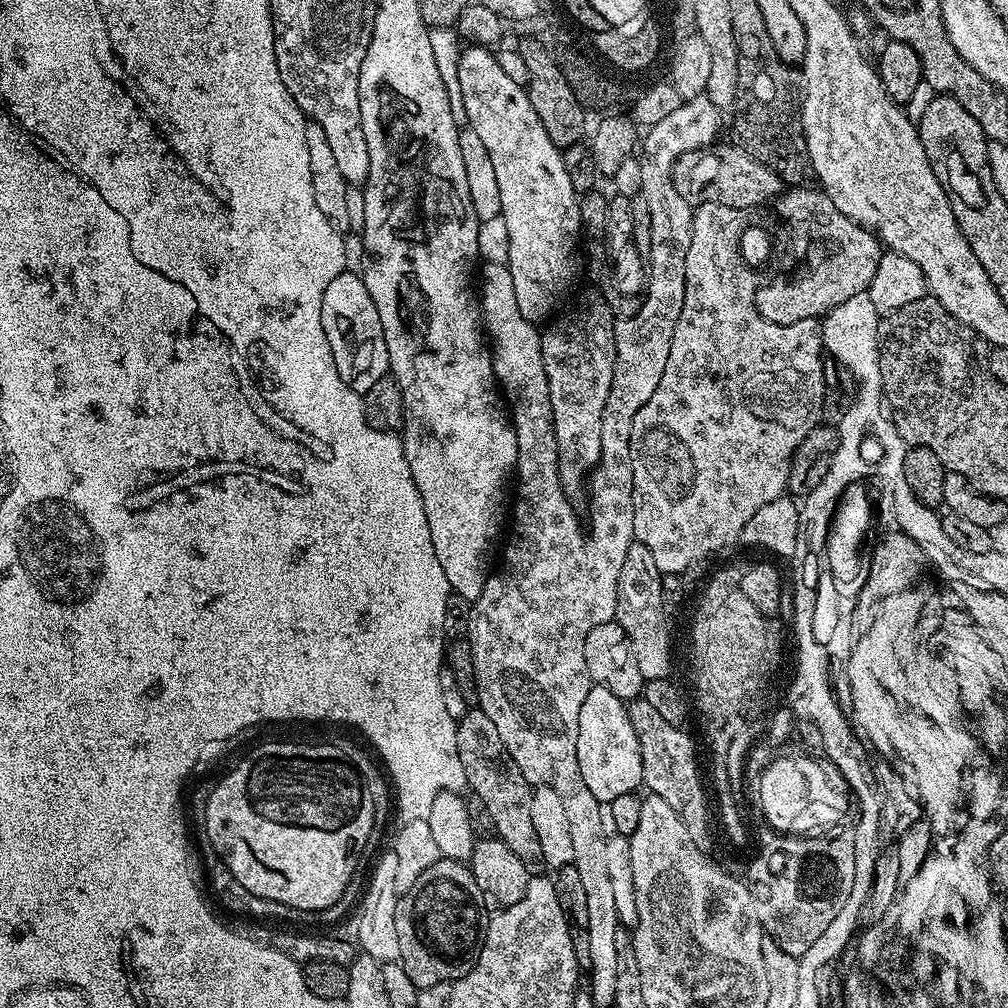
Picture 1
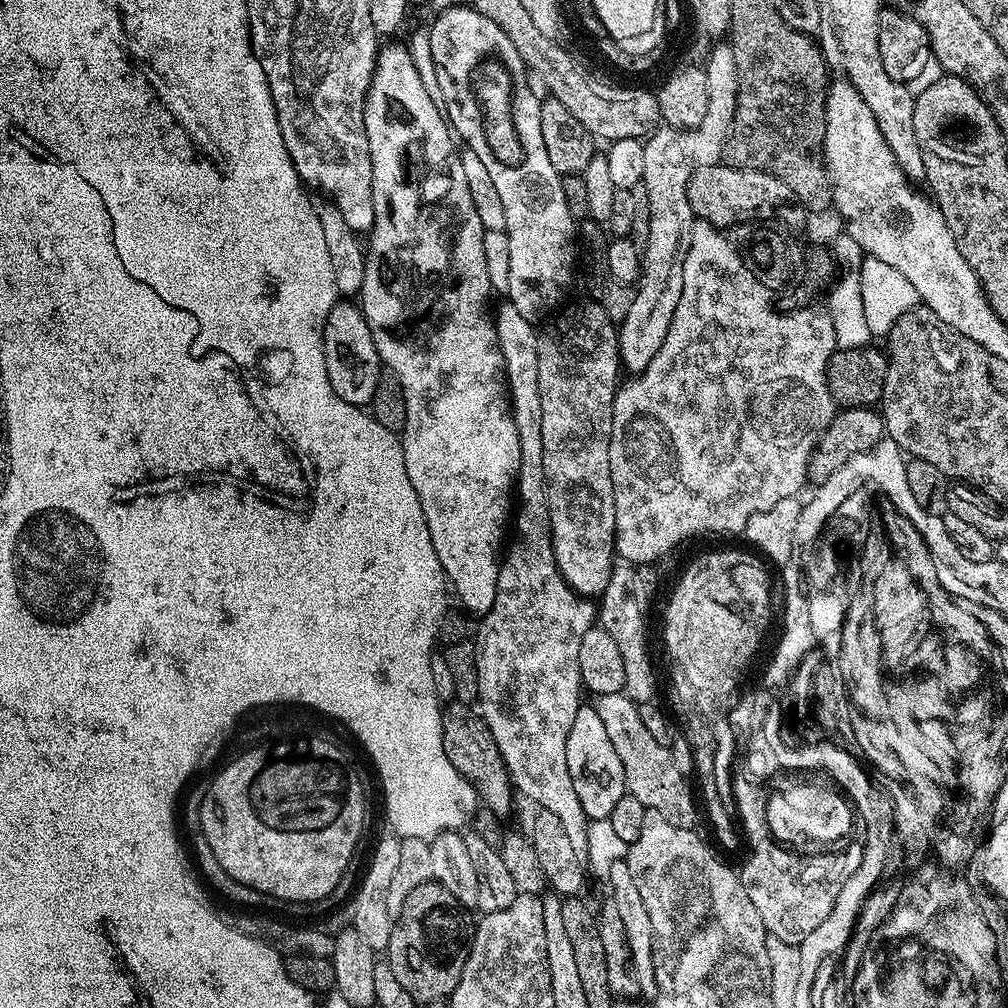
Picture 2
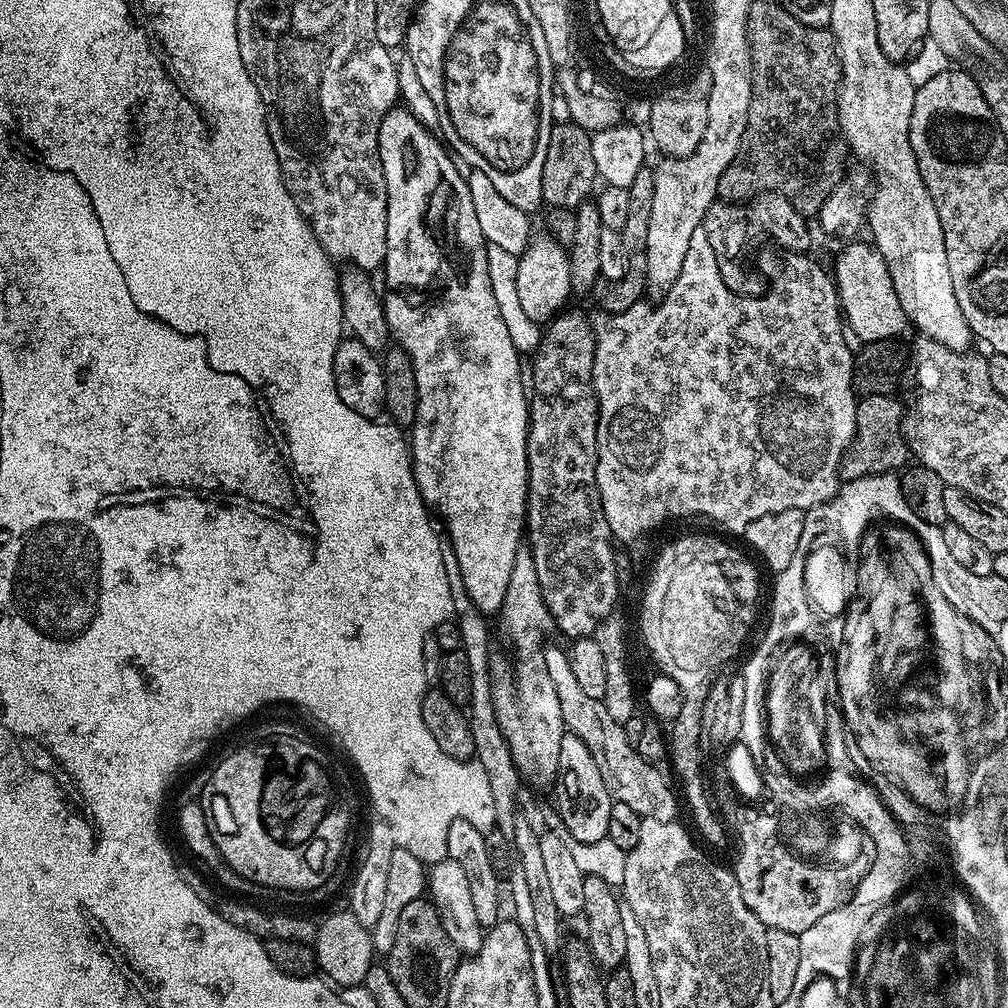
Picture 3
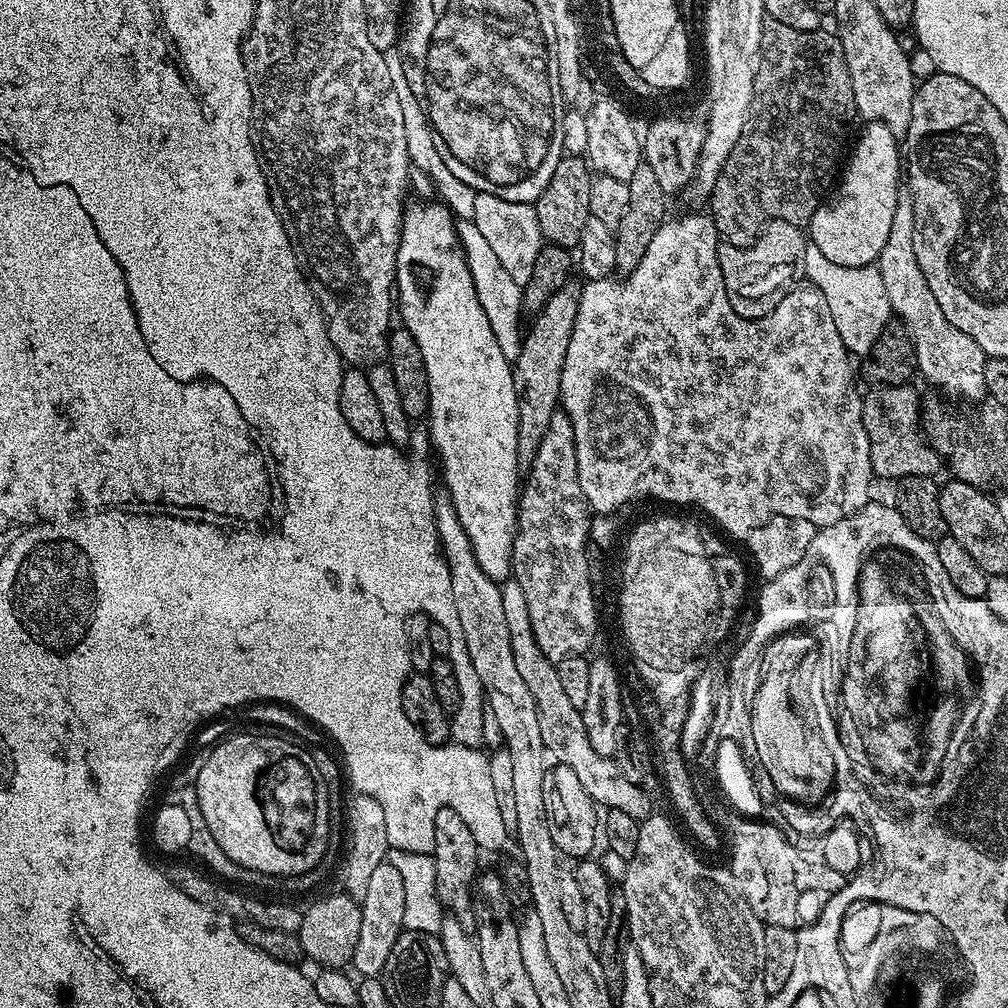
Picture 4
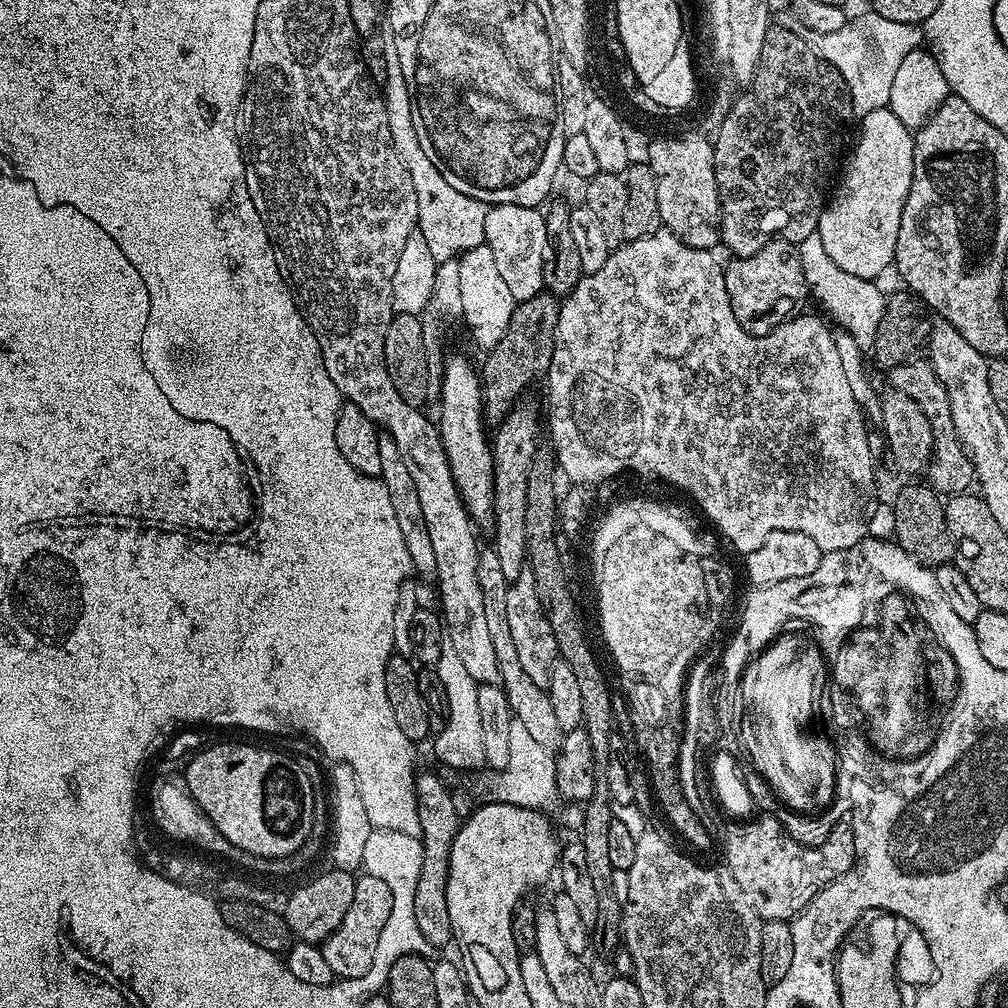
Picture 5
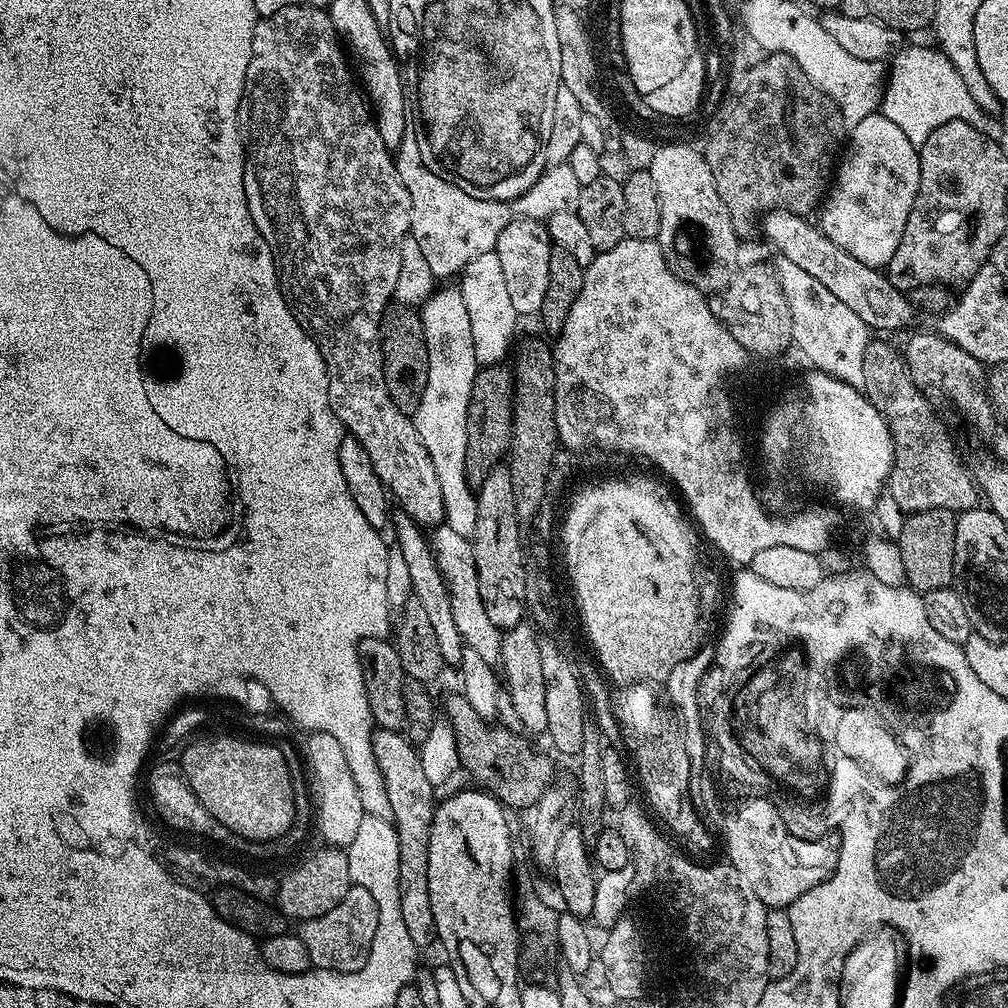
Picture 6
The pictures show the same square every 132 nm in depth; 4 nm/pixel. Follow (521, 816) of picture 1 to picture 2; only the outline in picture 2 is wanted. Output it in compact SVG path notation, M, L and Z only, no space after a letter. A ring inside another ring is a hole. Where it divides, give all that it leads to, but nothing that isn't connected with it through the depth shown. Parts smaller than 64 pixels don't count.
M459 702L449 703L443 709L442 715L444 721L442 722L440 747L446 750L446 758L450 758L458 774L471 780L483 807L490 809L501 818L507 817L507 812L512 808L514 785L512 777L508 774L508 768L504 765L502 754L494 742L494 734L488 728L488 723L469 705Z

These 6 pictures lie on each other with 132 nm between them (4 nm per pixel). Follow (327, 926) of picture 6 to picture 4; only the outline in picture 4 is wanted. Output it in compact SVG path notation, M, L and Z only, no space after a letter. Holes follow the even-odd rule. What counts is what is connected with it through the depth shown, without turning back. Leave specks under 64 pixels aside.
M385 862L374 869L366 890L366 898L359 901L359 905L362 910L362 930L358 930L358 946L354 946L351 967L356 968L357 977L376 978L383 973L386 958L390 958L390 950L394 950L394 942L398 942L404 928L406 891L401 875L392 864Z

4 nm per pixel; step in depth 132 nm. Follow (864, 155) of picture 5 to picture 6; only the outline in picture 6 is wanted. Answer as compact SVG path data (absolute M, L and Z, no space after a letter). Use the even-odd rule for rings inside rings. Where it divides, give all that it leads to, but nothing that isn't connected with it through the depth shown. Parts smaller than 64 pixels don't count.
M873 114L862 118L862 122L851 125L850 132L852 137L847 137L846 152L848 148L848 157L839 161L838 167L834 172L834 183L831 185L830 191L827 193L826 199L823 201L822 207L819 209L820 220L818 227L821 232L827 235L831 242L840 246L846 253L852 254L854 258L858 258L859 262L864 262L866 266L883 269L889 262L890 258L894 258L894 250L898 250L898 242L902 238L902 230L906 230L906 218L910 218L910 210L914 206L914 198L918 194L918 182L920 181L920 154L917 145L910 142L910 138L906 138L906 134L902 134L902 130L898 130L898 126L894 126L894 122L890 122L890 118L886 118L883 114Z

